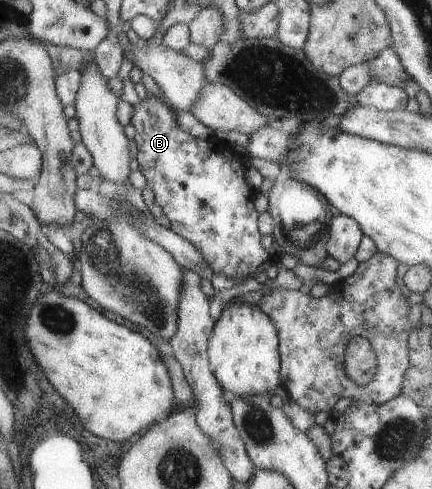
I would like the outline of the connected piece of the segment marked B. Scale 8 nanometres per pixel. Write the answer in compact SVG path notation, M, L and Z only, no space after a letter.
M146 97L136 109L130 121L135 127L135 141L138 145L138 169L145 176L146 186L155 196L155 203L167 216L170 227L184 239L194 243L210 261L214 273L226 277L253 277L267 266L270 251L262 247L262 232L256 211L257 191L247 182L246 164L234 150L234 145L215 135L206 139L192 137L178 123L177 114L158 97Z

